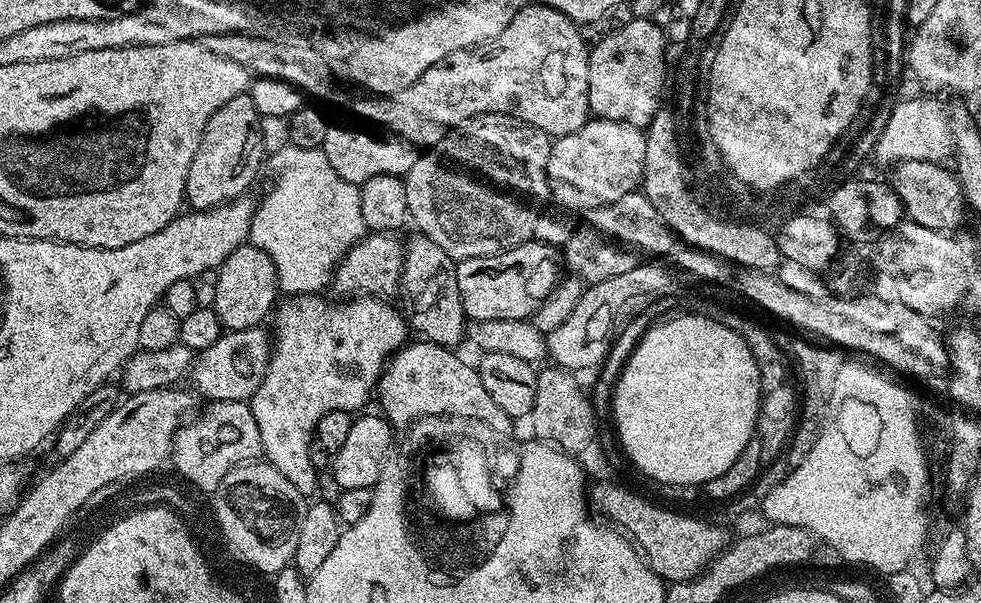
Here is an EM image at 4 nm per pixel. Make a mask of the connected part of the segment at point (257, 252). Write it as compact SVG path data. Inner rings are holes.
M251 242L239 244L234 254L230 254L220 263L215 276L216 289L212 292L210 306L218 314L227 331L259 328L265 323L267 316L269 319L273 315L278 304L276 287L279 286L280 280L282 281L282 276L278 265L271 261L266 250L255 248Z

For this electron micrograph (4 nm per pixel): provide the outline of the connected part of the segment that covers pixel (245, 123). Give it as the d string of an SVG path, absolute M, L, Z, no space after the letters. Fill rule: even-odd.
M248 94L230 98L230 102L214 110L210 122L206 122L202 142L198 142L198 154L194 154L194 162L190 162L190 174L186 174L184 194L189 209L204 212L237 200L249 191L260 167L266 164L260 118L258 106L254 106Z

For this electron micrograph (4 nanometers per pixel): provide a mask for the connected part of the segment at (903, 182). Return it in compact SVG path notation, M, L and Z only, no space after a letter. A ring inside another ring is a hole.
M904 160L901 164L891 165L890 183L894 194L904 207L904 215L909 221L918 226L926 226L926 230L955 233L955 228L964 224L963 188L958 182L955 171L951 167L935 160Z

